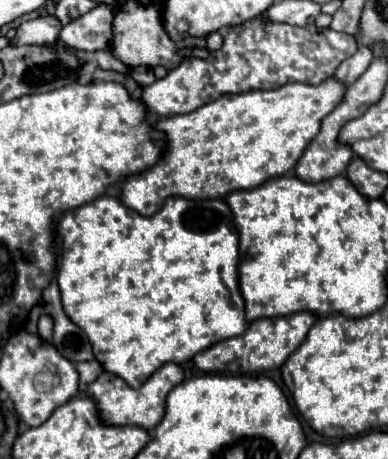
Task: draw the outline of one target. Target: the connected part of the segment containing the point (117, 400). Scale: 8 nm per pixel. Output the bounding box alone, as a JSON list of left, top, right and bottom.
[84,364,184,432]

